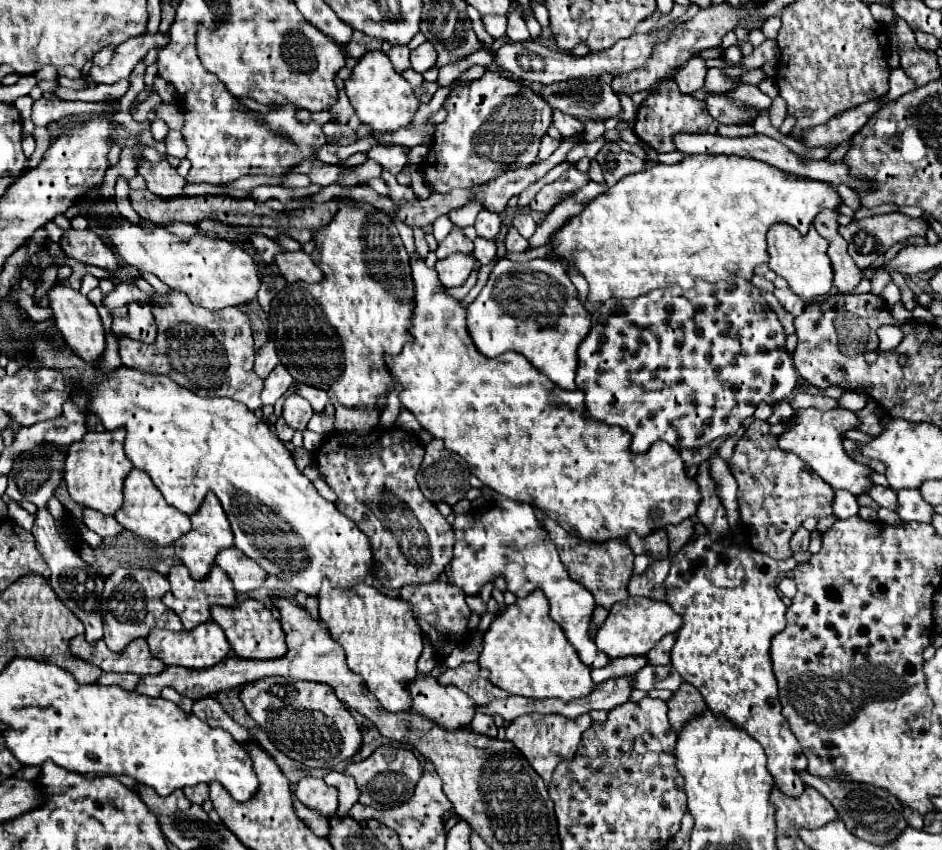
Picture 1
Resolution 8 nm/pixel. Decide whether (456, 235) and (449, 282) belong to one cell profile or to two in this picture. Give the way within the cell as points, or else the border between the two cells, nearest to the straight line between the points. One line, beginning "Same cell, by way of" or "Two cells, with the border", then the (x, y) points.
Two cells, with the border (438, 259), (444, 259), (445, 257), (455, 254), (456, 252), (473, 253)

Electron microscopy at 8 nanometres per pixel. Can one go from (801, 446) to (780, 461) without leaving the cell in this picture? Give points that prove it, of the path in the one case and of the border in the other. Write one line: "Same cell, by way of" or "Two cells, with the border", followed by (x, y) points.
Two cells, with the border (777, 437), (778, 446), (782, 450), (793, 452), (796, 456), (799, 456), (822, 480), (825, 480), (834, 489)

